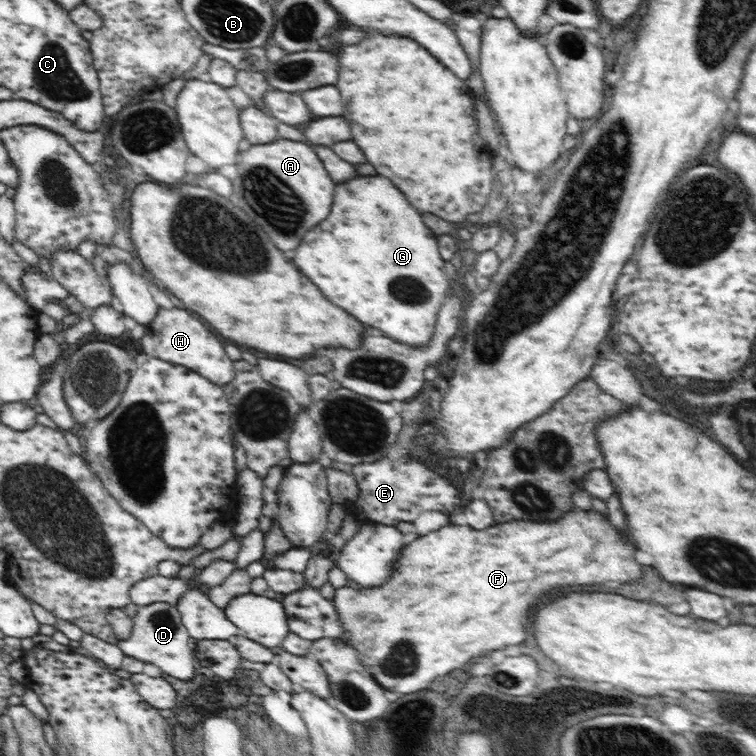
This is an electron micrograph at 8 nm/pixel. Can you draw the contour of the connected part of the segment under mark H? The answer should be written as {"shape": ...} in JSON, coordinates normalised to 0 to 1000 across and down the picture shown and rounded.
{"shape":[[[210,407],[206,421],[193,431],[193,442],[185,450],[188,466],[230,481],[253,487],[282,508],[296,511],[310,503],[307,476],[296,466],[296,455],[246,410]]]}

